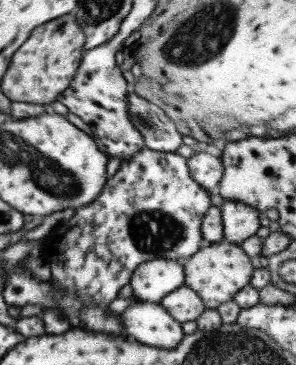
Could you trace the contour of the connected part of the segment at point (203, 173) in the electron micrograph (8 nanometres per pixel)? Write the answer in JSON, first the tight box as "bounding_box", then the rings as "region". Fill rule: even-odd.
{"bounding_box":[185,152,223,194],"region":[[[198,152],[185,161],[190,177],[209,194],[217,189],[222,177],[223,167],[220,157],[214,157],[206,152]]]}

